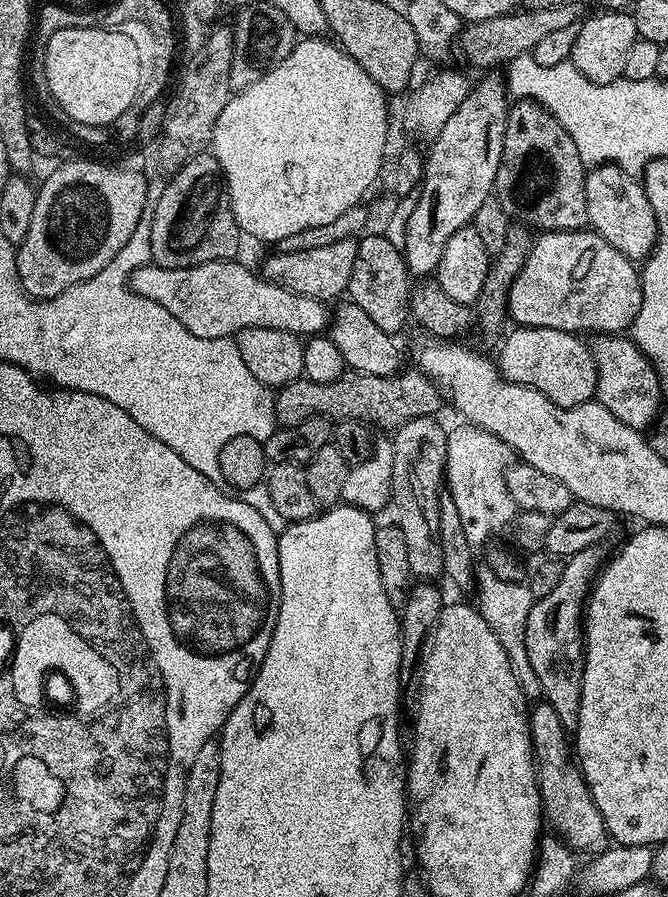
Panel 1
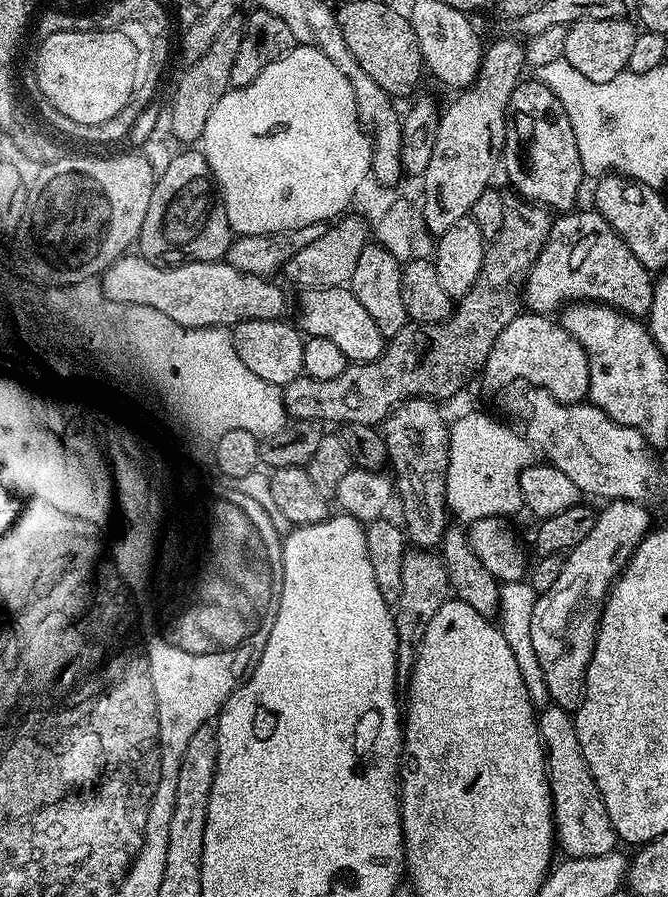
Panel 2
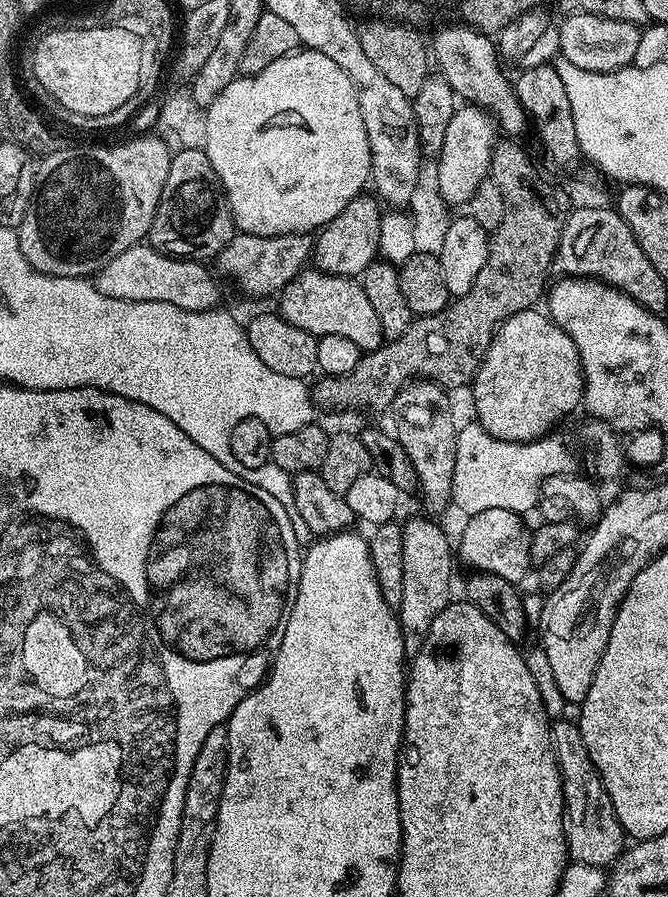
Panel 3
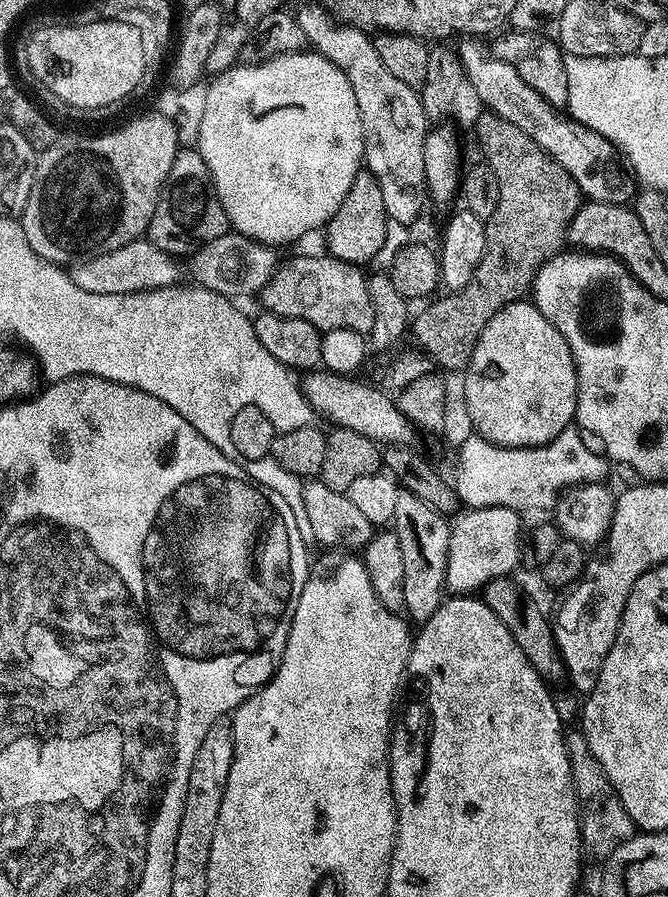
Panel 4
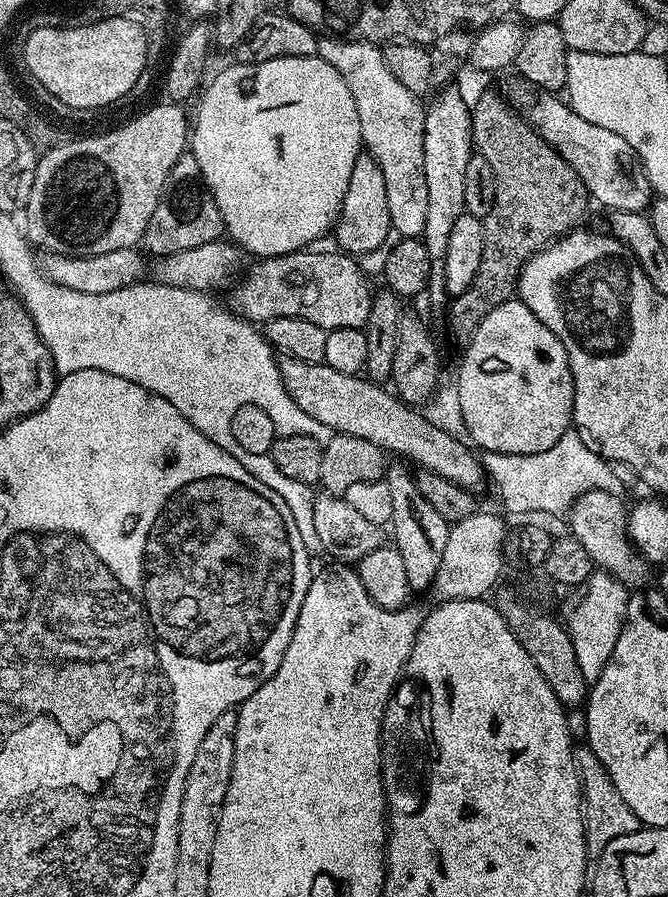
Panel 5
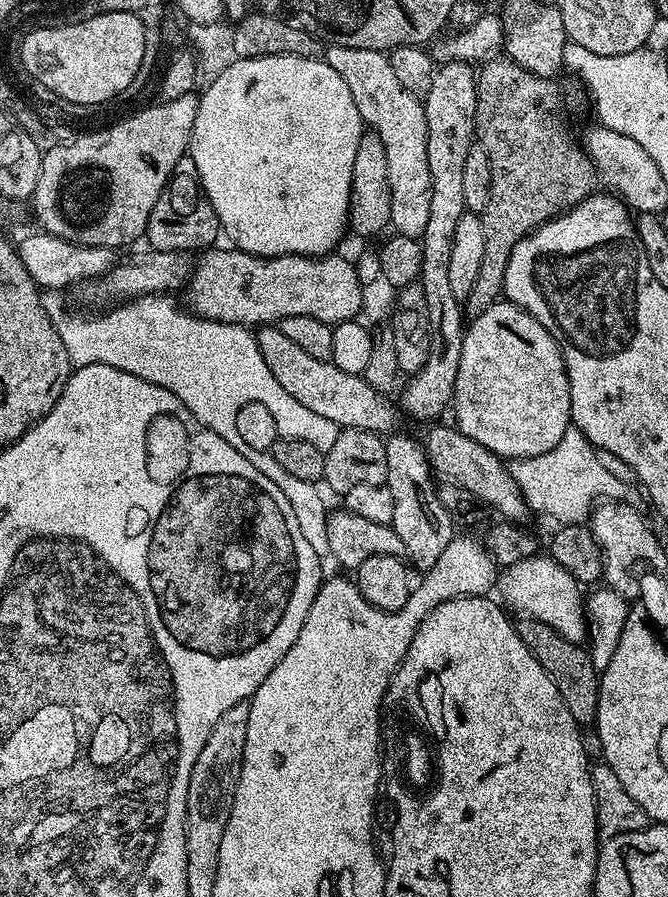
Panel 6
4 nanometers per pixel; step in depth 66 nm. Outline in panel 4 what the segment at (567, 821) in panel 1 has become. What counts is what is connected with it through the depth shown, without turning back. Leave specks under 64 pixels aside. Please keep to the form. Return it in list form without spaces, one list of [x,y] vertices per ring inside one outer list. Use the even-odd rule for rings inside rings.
[[[572,730],[567,733],[564,745],[568,751],[572,789],[576,795],[576,807],[580,818],[580,842],[585,857],[593,856],[596,862],[603,862],[624,840],[629,840],[637,831],[637,826],[626,814],[610,778],[602,770],[598,758],[590,754],[583,731]],[[576,731],[576,732],[572,732]]]

